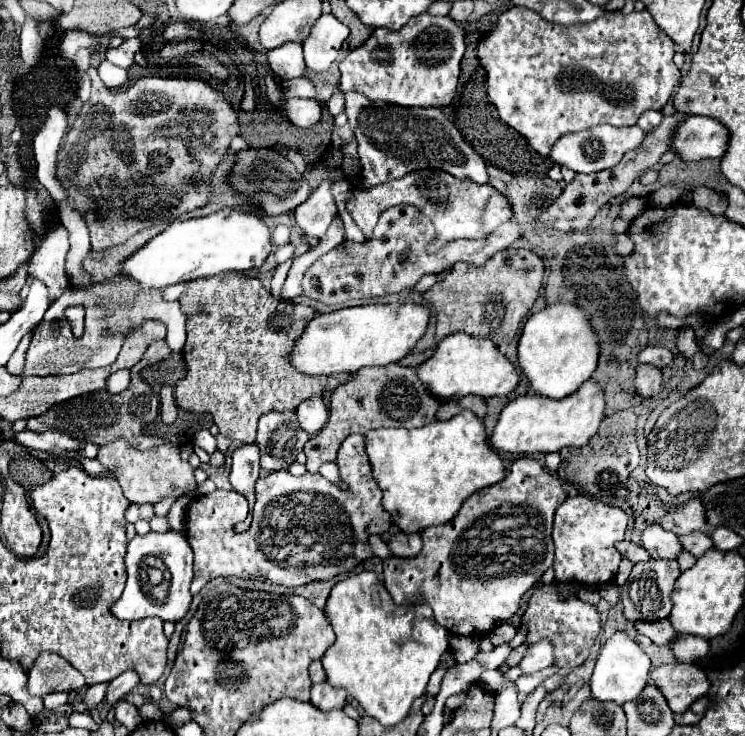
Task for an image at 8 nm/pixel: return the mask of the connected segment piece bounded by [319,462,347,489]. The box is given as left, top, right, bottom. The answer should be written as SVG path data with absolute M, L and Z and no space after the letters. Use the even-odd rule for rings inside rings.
M334 462L323 464L319 469L319 473L322 473L326 479L328 479L331 483L340 486L342 489L347 487L346 483L344 486L344 482L341 480L339 475L338 467Z

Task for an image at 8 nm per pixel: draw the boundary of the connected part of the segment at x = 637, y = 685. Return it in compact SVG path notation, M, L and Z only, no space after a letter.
M614 633L606 641L606 645L600 649L600 655L598 655L592 679L590 679L592 699L614 701L618 705L624 705L626 701L636 699L642 693L642 689L646 687L648 671L650 671L650 659L640 649L640 645L632 641L626 633Z

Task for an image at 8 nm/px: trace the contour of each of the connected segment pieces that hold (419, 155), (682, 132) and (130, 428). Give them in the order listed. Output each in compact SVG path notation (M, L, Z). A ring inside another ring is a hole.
M362 93L346 95L346 109L348 123L356 135L358 141L358 155L362 161L362 187L376 187L384 181L394 181L404 177L410 171L416 169L440 169L450 173L456 179L468 179L474 183L488 183L486 163L484 159L462 139L460 131L454 127L454 123L448 121L448 117L438 107L400 107L384 101L370 101Z
M686 117L682 127L678 127L678 135L674 135L674 151L680 153L686 161L698 161L698 159L720 159L726 153L728 147L728 129L712 119L712 117Z
M158 341L158 343L152 343L146 351L146 355L142 357L142 361L138 365L132 367L132 381L130 381L130 387L118 395L110 395L108 391L98 391L98 393L88 393L88 395L80 395L80 397L74 397L66 403L60 403L60 405L54 405L48 413L40 415L40 417L32 417L32 419L26 419L28 421L28 429L30 431L38 431L38 433L44 433L44 431L60 431L60 433L66 433L78 441L90 441L98 447L106 445L106 443L112 443L116 439L126 439L132 447L138 447L138 449L146 449L146 447L154 447L152 443L132 443L136 441L136 437L142 433L144 425L152 423L158 415L158 395L152 391L152 387L142 379L140 371L162 361L164 357L170 355L170 347L166 347L164 341Z

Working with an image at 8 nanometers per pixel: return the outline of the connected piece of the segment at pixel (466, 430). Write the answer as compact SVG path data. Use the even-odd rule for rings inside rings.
M472 411L450 421L434 421L420 429L376 429L366 435L372 475L382 489L382 507L396 519L402 533L418 533L454 519L474 491L496 485L506 477L498 453L488 445L486 427Z

